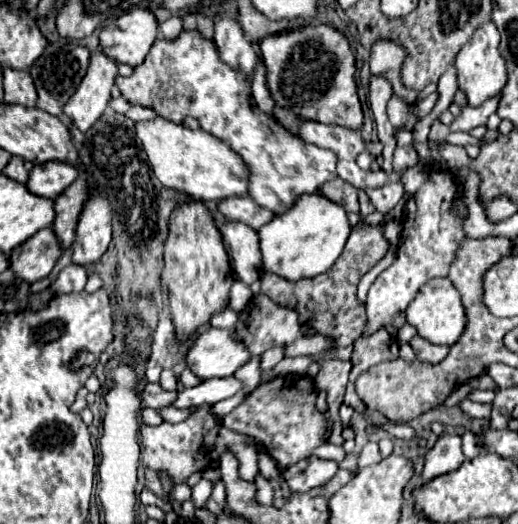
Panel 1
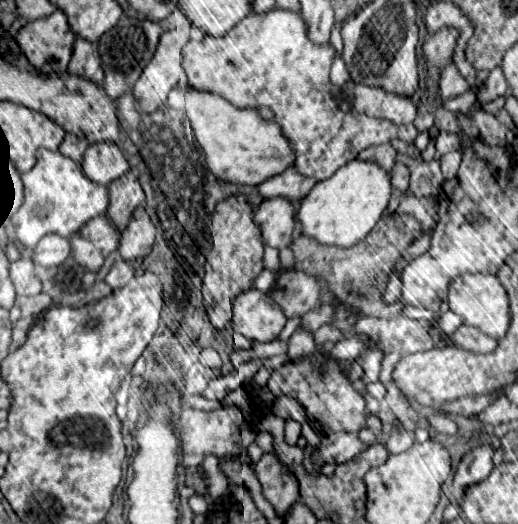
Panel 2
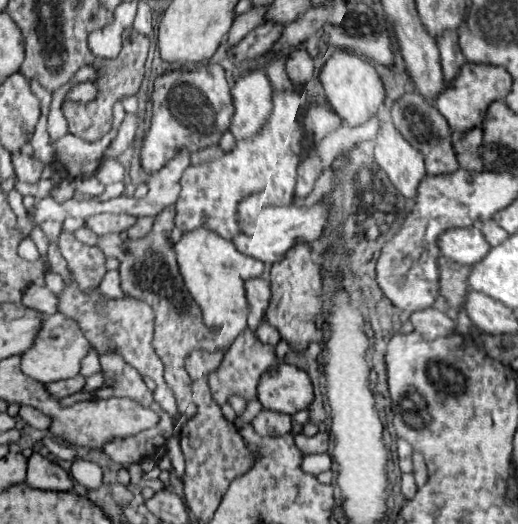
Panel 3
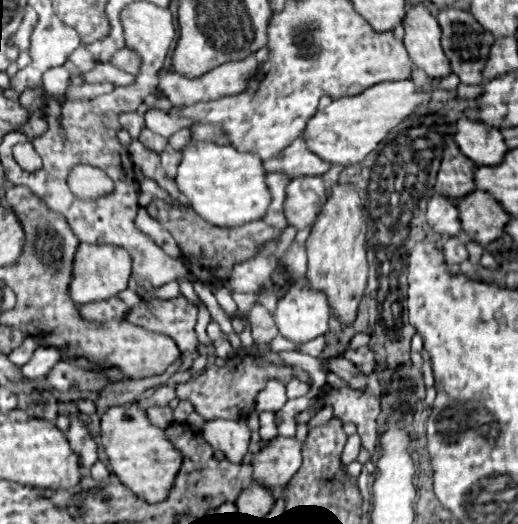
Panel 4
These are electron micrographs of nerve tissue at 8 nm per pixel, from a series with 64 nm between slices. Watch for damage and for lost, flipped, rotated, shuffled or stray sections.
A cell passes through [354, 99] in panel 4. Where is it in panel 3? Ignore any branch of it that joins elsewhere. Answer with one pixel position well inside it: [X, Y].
[266, 236]

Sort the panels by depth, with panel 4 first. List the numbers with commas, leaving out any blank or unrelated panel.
4, 2, 1, 3

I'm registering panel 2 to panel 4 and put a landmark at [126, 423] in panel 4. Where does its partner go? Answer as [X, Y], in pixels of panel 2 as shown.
[429, 455]

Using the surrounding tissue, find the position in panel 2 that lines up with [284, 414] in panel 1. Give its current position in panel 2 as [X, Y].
[319, 386]

